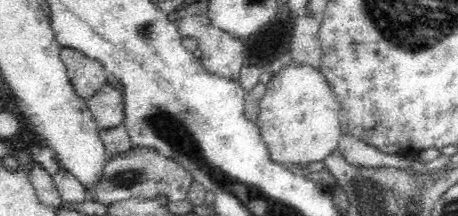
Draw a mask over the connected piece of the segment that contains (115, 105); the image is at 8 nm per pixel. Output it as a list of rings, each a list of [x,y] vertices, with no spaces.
[[[108,83],[102,89],[98,89],[98,93],[92,95],[86,103],[94,115],[98,131],[110,131],[124,125],[124,119],[126,119],[124,97],[114,87],[114,83]]]

